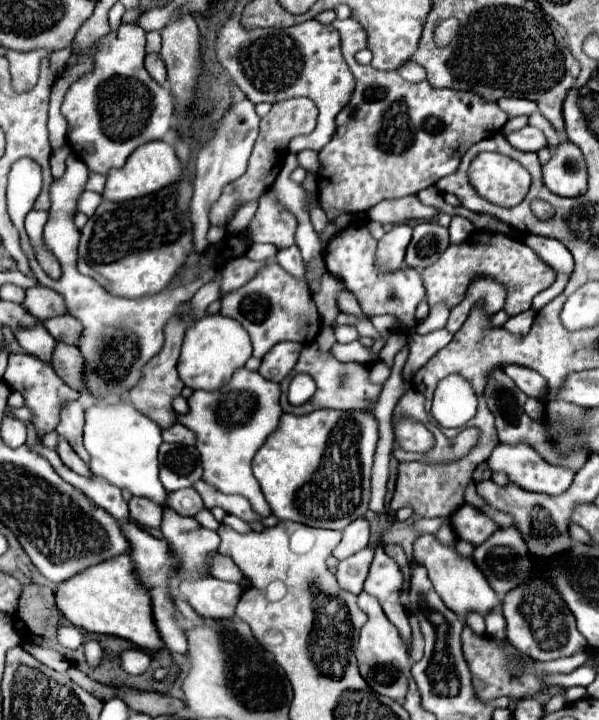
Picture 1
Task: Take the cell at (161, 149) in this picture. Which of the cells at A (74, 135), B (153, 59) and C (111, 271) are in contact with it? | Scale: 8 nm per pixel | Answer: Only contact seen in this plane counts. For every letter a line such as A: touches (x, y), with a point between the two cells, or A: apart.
A: touches (133, 153)
B: apart
C: touches (144, 195)

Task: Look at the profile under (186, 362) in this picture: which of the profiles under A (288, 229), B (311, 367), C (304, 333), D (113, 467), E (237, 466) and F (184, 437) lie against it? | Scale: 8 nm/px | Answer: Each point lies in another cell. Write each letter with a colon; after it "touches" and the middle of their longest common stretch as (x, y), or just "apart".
A: apart
B: apart
C: touches (242, 326)
D: apart
E: touches (223, 384)
F: apart

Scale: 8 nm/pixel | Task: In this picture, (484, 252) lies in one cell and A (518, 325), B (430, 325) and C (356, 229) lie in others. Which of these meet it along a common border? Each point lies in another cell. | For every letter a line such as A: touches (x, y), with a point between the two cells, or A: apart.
A: touches (520, 312)
B: touches (441, 302)
C: touches (423, 285)

